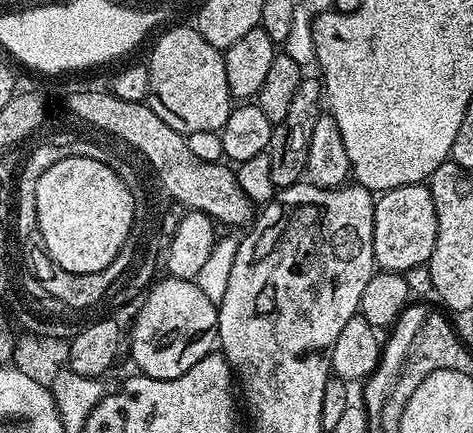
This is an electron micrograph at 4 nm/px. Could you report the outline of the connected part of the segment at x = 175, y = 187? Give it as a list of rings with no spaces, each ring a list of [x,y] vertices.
[[[197,158],[201,167],[183,167],[185,161],[165,161],[165,165],[152,163],[149,165],[154,176],[157,176],[158,184],[164,193],[178,201],[182,208],[192,211],[200,211],[204,215],[219,224],[246,226],[254,216],[255,205],[251,198],[241,189],[238,174],[224,162],[203,162]]]

